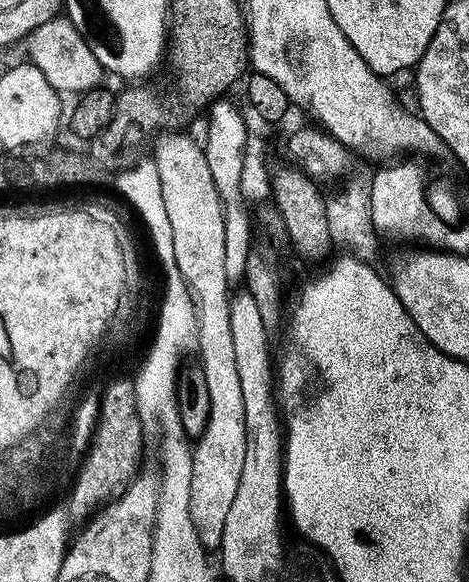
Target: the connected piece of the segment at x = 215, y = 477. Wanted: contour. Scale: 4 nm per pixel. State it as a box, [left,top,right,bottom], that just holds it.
[153,132,245,548]

